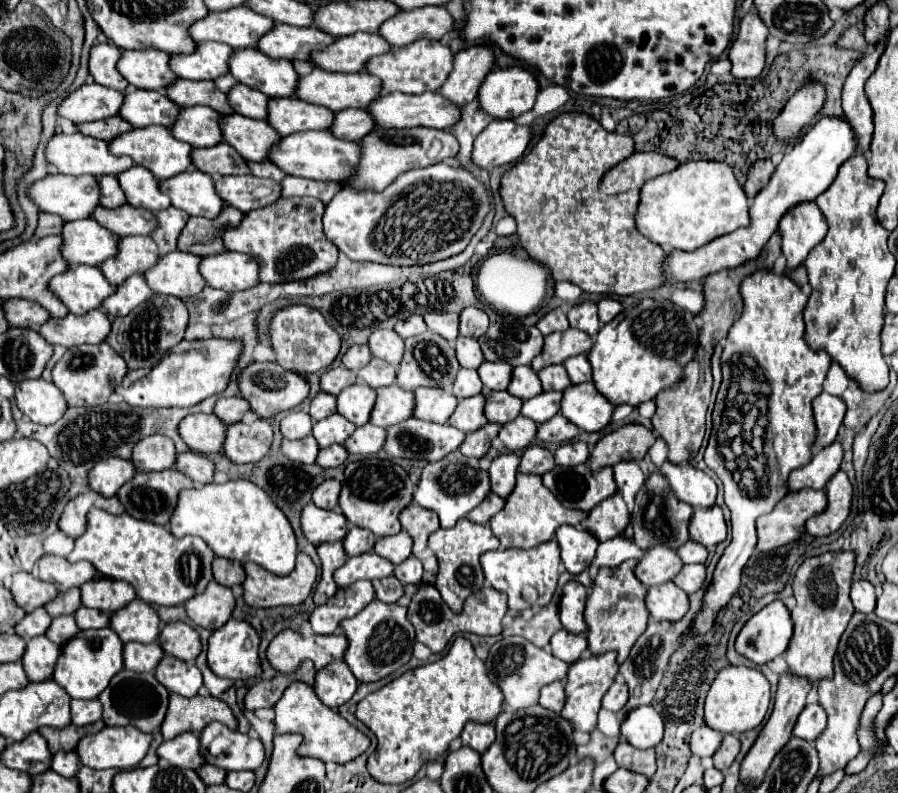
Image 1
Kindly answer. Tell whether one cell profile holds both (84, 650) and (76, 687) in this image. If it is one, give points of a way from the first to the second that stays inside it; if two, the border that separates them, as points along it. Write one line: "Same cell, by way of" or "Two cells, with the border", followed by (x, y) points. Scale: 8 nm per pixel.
Same cell, by way of (74, 686)

